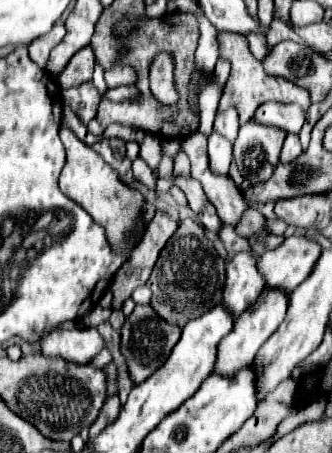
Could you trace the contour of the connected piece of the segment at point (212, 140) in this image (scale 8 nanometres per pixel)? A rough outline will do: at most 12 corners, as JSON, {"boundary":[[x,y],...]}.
{"boundary":[[220,134],[208,138],[210,170],[228,174],[232,144]]}

